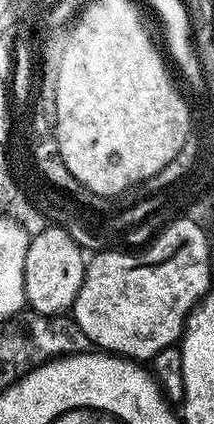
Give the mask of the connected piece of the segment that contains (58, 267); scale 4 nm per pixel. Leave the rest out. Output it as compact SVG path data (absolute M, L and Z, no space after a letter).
M51 228L39 229L29 239L24 267L24 299L31 311L46 316L59 316L71 309L82 286L85 265L82 256L76 253L76 247L75 243L68 241L68 236Z

